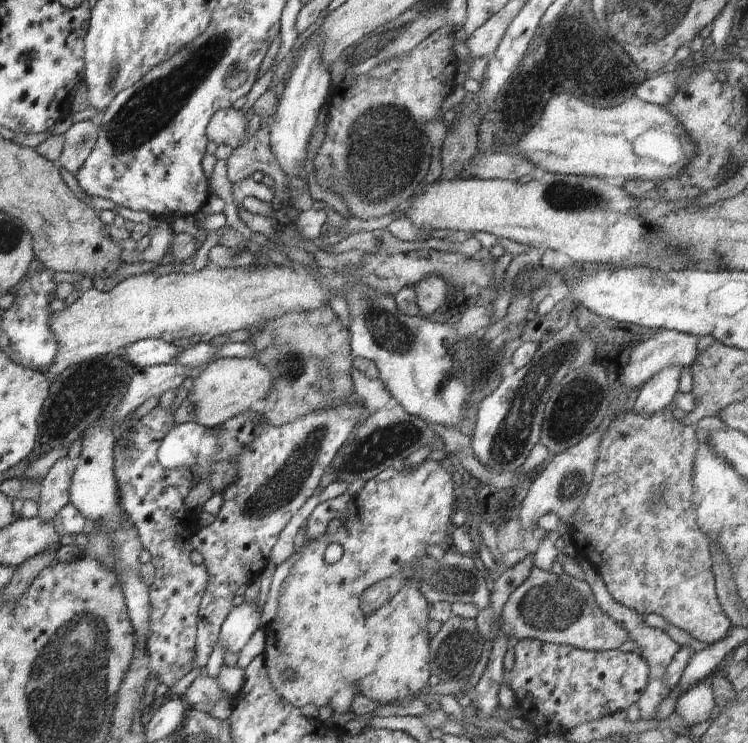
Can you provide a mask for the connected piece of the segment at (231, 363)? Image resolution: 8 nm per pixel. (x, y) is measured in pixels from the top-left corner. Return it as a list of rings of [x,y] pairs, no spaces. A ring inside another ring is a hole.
[[[224,357],[210,361],[196,376],[188,397],[198,424],[212,428],[221,426],[228,419],[248,411],[254,402],[266,398],[274,381],[270,369],[256,358]]]

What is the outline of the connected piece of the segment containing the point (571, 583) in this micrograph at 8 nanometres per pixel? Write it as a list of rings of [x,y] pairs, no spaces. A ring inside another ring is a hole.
[[[531,568],[530,576],[512,593],[503,606],[502,624],[509,638],[538,639],[545,643],[570,645],[585,651],[620,649],[629,632],[604,614],[591,586],[569,574]]]

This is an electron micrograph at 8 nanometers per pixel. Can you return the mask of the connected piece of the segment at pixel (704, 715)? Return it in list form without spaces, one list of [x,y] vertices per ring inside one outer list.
[[[709,678],[690,687],[677,700],[678,716],[691,726],[700,724],[710,718],[714,710],[715,700]]]

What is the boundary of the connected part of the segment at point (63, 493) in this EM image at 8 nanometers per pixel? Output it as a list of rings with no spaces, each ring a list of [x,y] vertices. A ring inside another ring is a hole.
[[[68,456],[62,457],[41,480],[38,517],[43,521],[54,522],[60,509],[71,502],[69,490],[74,471],[74,460]]]

